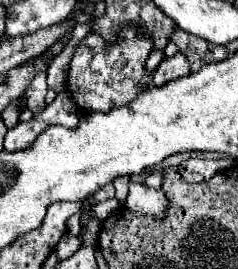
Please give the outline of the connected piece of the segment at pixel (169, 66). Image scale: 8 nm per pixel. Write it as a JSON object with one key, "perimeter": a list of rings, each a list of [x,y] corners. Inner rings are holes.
{"perimeter":[[[177,52],[175,56],[171,58],[165,58],[155,74],[153,74],[153,84],[159,86],[159,84],[167,84],[175,78],[181,78],[181,76],[189,76],[189,62],[185,60],[185,54],[183,52]]]}

